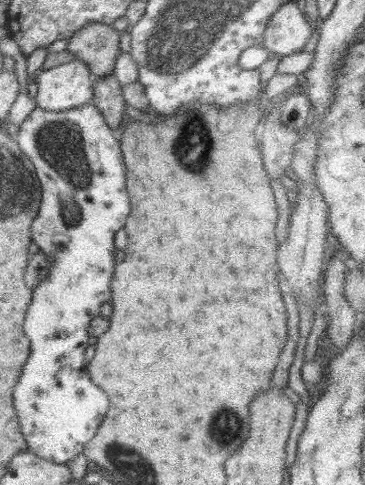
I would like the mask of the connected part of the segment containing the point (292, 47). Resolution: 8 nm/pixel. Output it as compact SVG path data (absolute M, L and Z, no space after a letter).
M287 2L270 17L262 46L276 56L292 55L308 43L313 28L314 24L298 9L297 3Z

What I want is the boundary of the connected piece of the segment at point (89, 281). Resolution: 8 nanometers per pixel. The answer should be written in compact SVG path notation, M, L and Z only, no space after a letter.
M92 102L83 104L82 106L72 107L68 110L49 111L36 107L26 120L19 126L18 134L14 135L14 139L20 150L28 157L28 160L33 162L39 182L41 184L42 202L39 205L39 211L36 218L32 221L32 241L38 246L42 253L50 256L50 270L45 280L42 280L38 287L32 291L32 298L28 314L26 314L26 322L24 322L24 332L28 336L30 354L28 362L24 364L20 382L14 388L14 408L18 410L18 420L20 420L20 428L24 440L27 442L27 450L36 453L40 458L48 459L56 464L67 464L75 456L83 453L85 444L97 433L97 428L105 419L108 406L108 396L102 392L98 386L94 386L89 378L86 361L84 361L84 352L89 346L91 336L88 334L90 322L100 315L100 307L110 300L110 278L114 272L114 232L120 230L124 226L124 222L128 220L130 214L130 202L128 202L128 192L126 192L126 165L123 159L117 136L106 124L101 110Z

